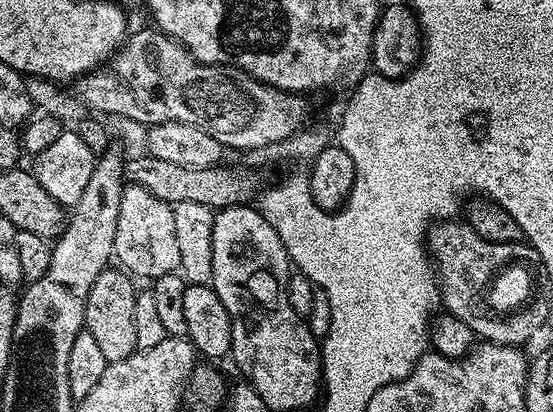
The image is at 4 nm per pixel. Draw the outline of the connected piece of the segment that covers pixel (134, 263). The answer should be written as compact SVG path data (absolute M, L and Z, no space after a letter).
M128 183L121 194L121 214L117 214L114 259L132 277L148 276L154 282L161 274L179 272L181 250L173 227L173 207L139 184Z

